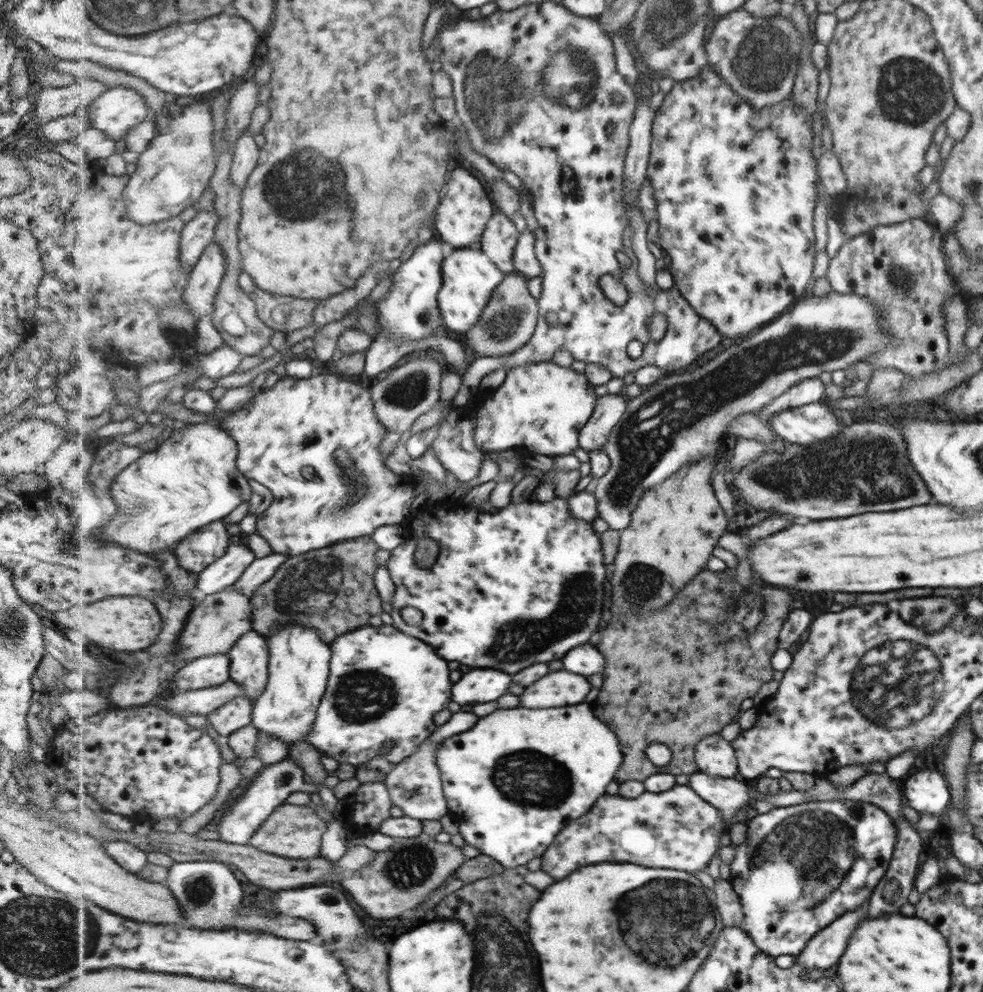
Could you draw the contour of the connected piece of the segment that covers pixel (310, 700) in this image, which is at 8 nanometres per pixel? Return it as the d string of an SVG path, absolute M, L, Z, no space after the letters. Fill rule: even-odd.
M285 623L267 638L270 663L266 691L253 701L252 723L259 731L265 731L280 738L291 746L295 742L308 742L308 734L317 718L317 711L328 689L331 676L333 649L326 643L316 627Z

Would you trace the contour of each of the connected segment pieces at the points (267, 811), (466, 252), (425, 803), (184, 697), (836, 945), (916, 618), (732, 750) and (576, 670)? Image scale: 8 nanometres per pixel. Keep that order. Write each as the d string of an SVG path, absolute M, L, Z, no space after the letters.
M290 756L277 764L264 766L255 777L248 781L241 796L237 797L225 810L221 822L213 826L220 834L220 838L229 844L249 844L249 840L262 827L263 822L269 819L277 808L286 803L293 792L314 793L315 786L307 784L305 770Z
M479 247L461 248L455 250L445 260L444 265L445 284L439 295L440 308L445 327L455 333L467 333L476 326L480 316L489 305L507 274L500 270Z
M431 736L409 759L394 766L394 770L388 775L387 782L391 798L396 807L399 807L407 817L425 820L441 820L443 816L449 816L448 798L444 793L444 783L441 768L437 765L437 752L445 740L441 743L433 743Z
M232 678L221 686L211 686L199 690L176 692L168 699L166 709L183 717L186 714L209 715L226 702L238 696L245 696L244 688Z
M861 910L843 914L833 922L833 926L825 926L815 934L804 946L803 950L794 956L792 970L797 974L804 974L812 968L825 970L837 962L837 958L843 954L847 938L851 936L853 924L861 920Z
M913 598L913 600L901 600L897 602L901 619L916 626L927 634L939 632L949 624L953 615L961 610L951 598Z
M721 733L705 736L695 746L698 770L713 777L734 778L739 774L736 748Z
M590 643L576 646L563 658L565 670L581 676L603 675L608 666L608 660L601 651Z

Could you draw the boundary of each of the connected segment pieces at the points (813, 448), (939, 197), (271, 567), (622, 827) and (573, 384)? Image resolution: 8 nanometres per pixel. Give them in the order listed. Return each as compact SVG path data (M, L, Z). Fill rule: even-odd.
M874 421L853 422L835 436L811 445L789 443L781 452L764 452L753 462L735 468L733 473L733 484L741 492L741 498L745 502L751 500L751 506L757 506L757 510L765 508L769 512L783 512L795 518L805 516L813 522L821 518L851 518L863 512L891 512L921 506L932 500L924 480L909 462L900 430Z
M939 192L929 201L926 214L917 216L923 219L939 232L946 233L946 228L961 218L962 206L952 198Z
M274 553L265 558L257 556L251 566L241 575L235 586L238 591L248 594L250 597L255 594L257 588L271 580L282 564L288 561L289 555Z
M683 785L659 794L646 790L639 798L623 798L618 793L605 796L585 818L573 822L571 830L565 828L556 836L557 842L553 841L541 857L541 868L557 880L597 862L633 862L695 874L709 866L709 860L719 850L721 836L729 834L731 825L747 820L749 808L753 808L753 802L743 806L739 816L724 820L719 809Z
M552 361L516 366L498 389L477 400L476 442L488 453L524 447L551 458L573 454L580 447L581 431L596 412L598 400L595 385L570 367Z

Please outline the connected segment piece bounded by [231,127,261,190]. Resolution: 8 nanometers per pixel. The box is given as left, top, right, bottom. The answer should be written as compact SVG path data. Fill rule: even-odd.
M247 127L241 138L236 142L234 161L231 169L232 181L242 190L248 183L248 178L257 166L261 149L255 144L250 127Z

